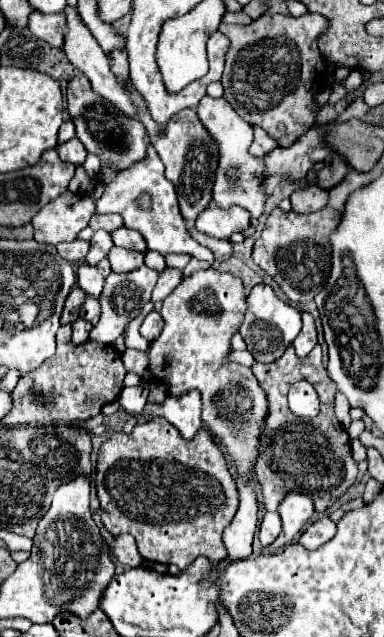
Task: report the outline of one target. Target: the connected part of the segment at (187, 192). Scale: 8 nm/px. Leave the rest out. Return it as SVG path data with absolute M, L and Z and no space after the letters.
M133 94L133 102L139 108L139 120L145 124L147 134L161 158L161 162L165 164L165 176L177 186L177 196L179 196L179 206L181 206L181 214L183 218L193 224L199 216L199 212L203 212L203 208L209 206L211 202L211 188L213 188L213 180L215 180L215 170L217 170L217 144L215 140L207 134L207 130L203 128L201 120L197 118L195 110L181 110L177 116L173 116L167 124L165 134L161 134L159 126L153 122L153 118L147 112L147 106L143 102L143 98L139 94Z

